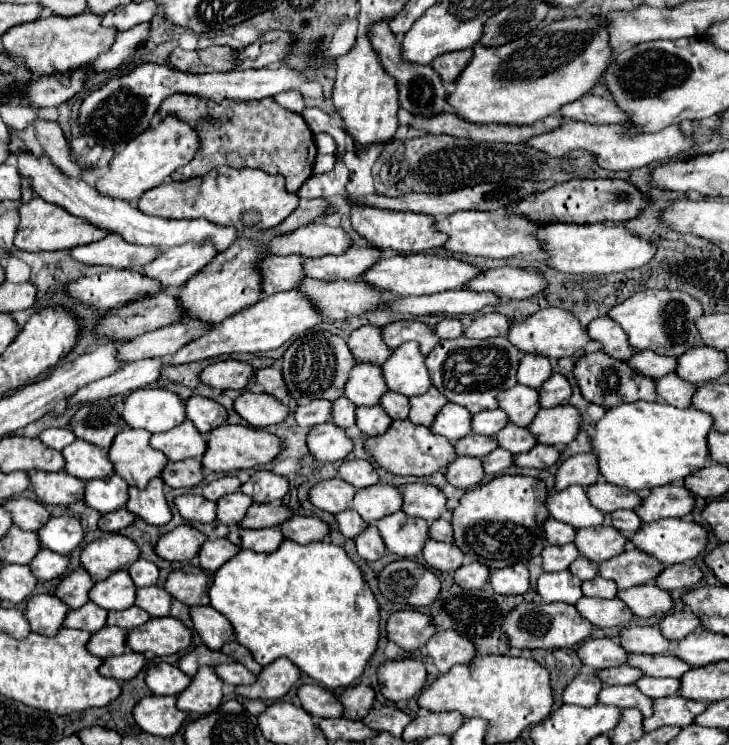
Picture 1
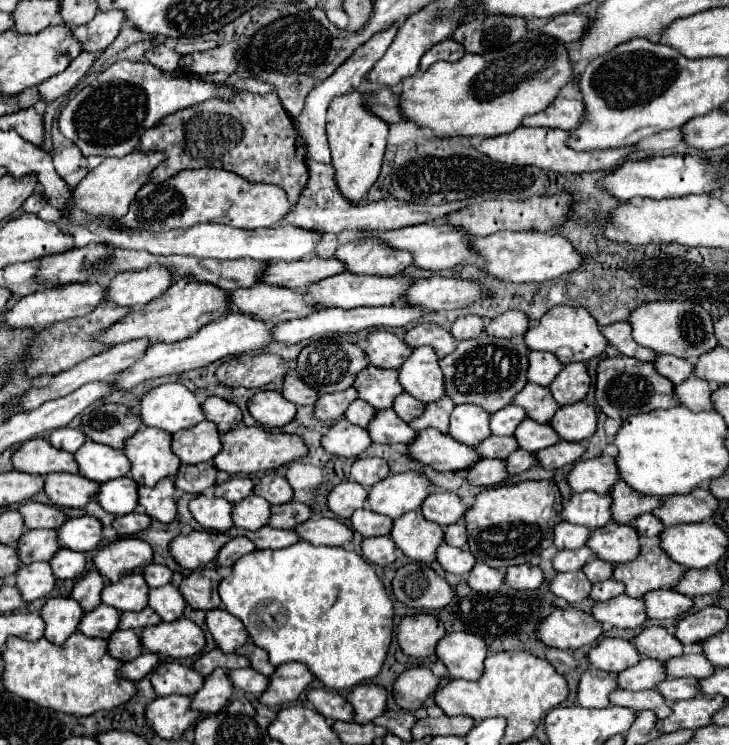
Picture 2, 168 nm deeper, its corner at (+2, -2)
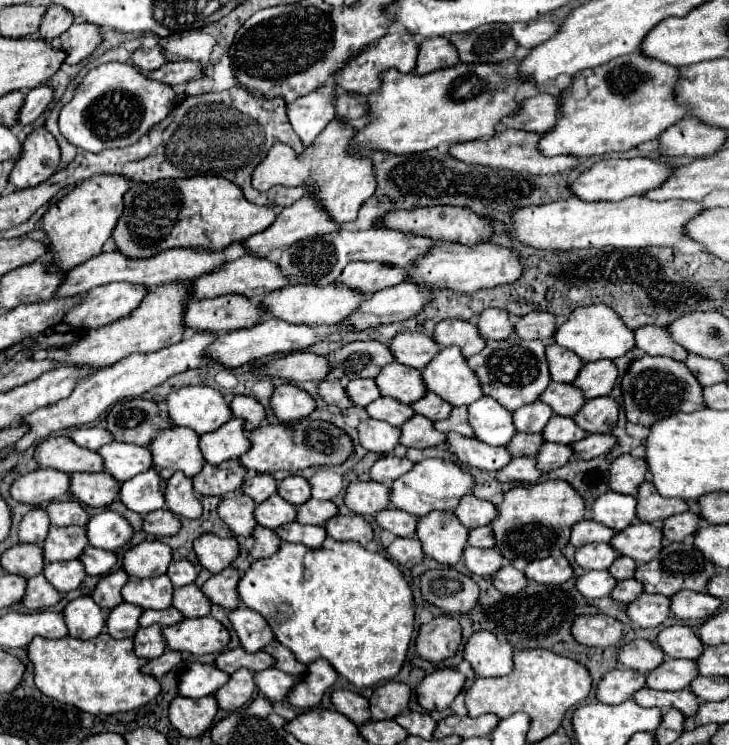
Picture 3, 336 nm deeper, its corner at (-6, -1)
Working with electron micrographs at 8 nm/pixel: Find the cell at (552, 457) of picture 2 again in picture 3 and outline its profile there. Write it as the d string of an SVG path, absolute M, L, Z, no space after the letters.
M588 435L586 439L574 443L574 451L578 459L594 459L598 455L608 453L616 445L614 435Z

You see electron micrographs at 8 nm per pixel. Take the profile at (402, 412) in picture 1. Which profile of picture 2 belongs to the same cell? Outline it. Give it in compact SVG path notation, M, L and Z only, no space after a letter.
M402 392L400 396L394 398L394 404L392 404L394 412L404 420L404 422L410 422L412 418L420 416L422 410L424 410L424 404L420 400L414 400L410 394Z

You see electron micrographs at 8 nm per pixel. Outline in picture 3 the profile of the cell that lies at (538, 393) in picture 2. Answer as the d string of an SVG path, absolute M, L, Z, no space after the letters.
M550 383L540 401L550 405L556 415L574 417L586 403L586 397L572 383Z

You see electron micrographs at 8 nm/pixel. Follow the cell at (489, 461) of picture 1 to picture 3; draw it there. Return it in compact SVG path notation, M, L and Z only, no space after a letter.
M544 443L542 451L538 451L536 461L540 471L552 471L558 467L564 467L574 457L574 449L570 445L562 443Z

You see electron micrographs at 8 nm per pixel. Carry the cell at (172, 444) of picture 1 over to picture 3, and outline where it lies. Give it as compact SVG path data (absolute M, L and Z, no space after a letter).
M230 419L222 429L200 435L200 449L208 463L222 463L226 459L238 459L250 449L248 433L244 431L244 419Z

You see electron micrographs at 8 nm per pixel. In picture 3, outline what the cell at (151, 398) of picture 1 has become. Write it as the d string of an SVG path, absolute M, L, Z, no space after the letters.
M208 385L182 387L170 393L166 403L172 423L190 427L198 435L222 427L232 417L230 405L222 393Z

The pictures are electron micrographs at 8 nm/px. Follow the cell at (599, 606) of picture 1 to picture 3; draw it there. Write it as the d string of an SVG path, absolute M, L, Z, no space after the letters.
M642 593L634 603L626 605L630 621L640 627L658 627L670 617L670 599L664 595Z

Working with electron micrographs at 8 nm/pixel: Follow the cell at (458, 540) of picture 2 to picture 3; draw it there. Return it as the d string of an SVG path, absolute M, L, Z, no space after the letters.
M486 525L486 527L472 529L472 531L470 531L468 545L474 545L474 547L494 547L494 545L496 545L496 539L494 539L492 527Z

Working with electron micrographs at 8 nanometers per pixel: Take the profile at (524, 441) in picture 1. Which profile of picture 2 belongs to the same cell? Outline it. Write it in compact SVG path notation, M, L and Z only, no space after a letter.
M530 418L522 420L522 424L518 424L514 438L518 442L518 448L528 450L528 452L538 452L560 440L558 434L548 424L538 424Z

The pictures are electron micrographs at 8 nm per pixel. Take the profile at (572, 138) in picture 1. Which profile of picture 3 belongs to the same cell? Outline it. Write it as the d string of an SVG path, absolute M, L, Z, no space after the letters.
M504 129L498 131L494 137L490 139L474 139L474 141L466 141L466 143L458 143L452 145L448 149L448 153L468 165L482 165L482 167L492 167L492 169L510 169L510 171L518 171L518 173L530 173L530 175L548 175L548 173L562 173L568 169L574 169L578 165L576 157L570 155L562 155L562 157L544 157L538 155L536 143L542 135L538 133L526 133L526 131L514 131L514 129Z

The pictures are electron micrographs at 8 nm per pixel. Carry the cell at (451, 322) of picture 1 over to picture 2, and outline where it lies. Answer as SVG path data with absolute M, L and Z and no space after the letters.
M460 316L454 320L454 324L450 326L450 334L460 342L460 340L470 340L478 334L482 334L484 330L484 320L480 316Z

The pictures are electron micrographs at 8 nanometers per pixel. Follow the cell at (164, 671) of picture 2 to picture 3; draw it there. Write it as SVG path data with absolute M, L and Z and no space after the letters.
M192 663L180 675L178 693L182 697L200 699L200 697L206 697L206 695L214 695L222 685L228 683L228 679L230 679L230 675L220 671L216 665Z

